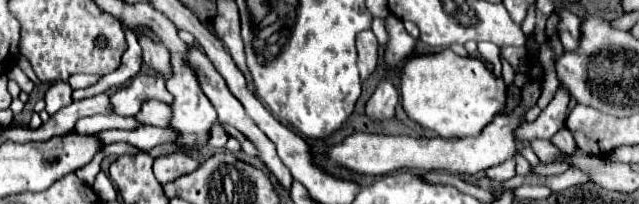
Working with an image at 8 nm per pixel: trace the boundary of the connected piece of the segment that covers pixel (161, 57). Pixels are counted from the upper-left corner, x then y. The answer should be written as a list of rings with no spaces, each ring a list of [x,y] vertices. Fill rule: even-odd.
[[[139,30],[139,44],[143,48],[143,62],[149,64],[155,72],[159,72],[165,80],[171,78],[171,62],[169,62],[169,52],[165,46],[157,46],[145,32]]]

